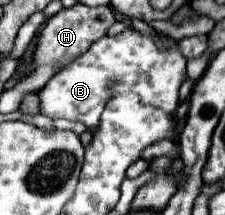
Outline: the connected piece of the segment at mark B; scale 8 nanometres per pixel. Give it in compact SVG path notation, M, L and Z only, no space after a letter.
M128 27L120 35L102 37L74 63L56 73L46 87L38 91L40 113L50 119L64 117L70 121L82 121L88 129L96 129L108 99L122 91L136 93L146 99L146 103L172 113L178 107L178 89L184 77L186 57L180 53L176 41L172 47L162 49L156 45L154 35L142 35Z

